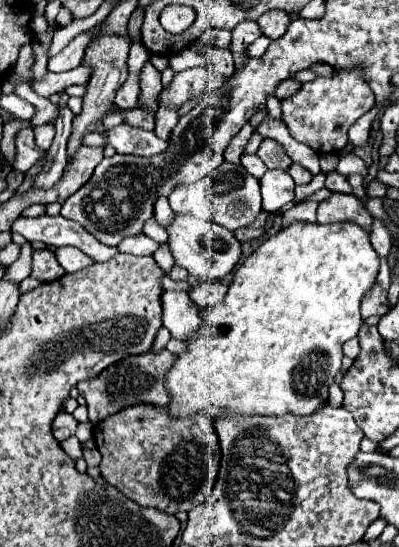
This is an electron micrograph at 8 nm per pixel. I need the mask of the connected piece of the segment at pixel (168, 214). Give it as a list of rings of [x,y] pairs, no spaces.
[[[158,199],[156,209],[154,209],[154,219],[166,229],[174,221],[174,211],[168,205],[168,199]]]

